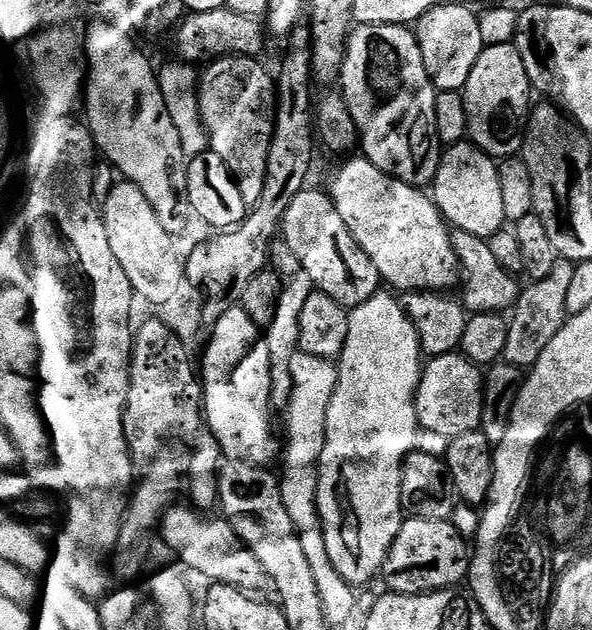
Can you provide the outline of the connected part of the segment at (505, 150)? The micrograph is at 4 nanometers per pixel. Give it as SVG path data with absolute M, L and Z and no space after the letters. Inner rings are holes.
M509 42L490 43L479 54L471 78L463 89L468 135L482 152L494 158L513 158L524 149L525 133L529 130L531 103L529 104L529 72L521 52Z

